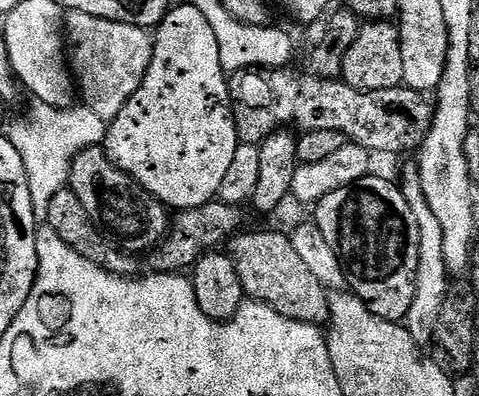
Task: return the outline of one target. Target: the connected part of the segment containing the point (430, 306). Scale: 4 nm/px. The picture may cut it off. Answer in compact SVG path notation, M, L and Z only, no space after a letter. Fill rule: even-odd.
M412 169L405 173L402 190L410 205L410 213L414 213L414 221L418 221L418 237L420 238L414 302L410 304L410 313L402 322L416 343L428 345L432 342L434 325L438 325L438 317L442 314L442 305L450 290L450 284L448 284L450 272L446 265L444 246L442 246L442 224L438 221L438 217L434 217L434 209L430 209L430 205L426 201L426 193L422 193L419 170Z

